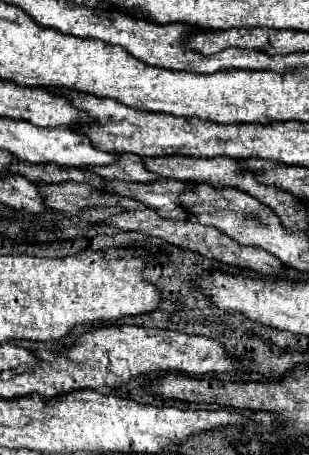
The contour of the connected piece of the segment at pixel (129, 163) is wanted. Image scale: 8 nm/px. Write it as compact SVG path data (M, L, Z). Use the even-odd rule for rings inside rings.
M119 153L117 163L111 163L109 167L87 167L89 171L95 171L103 179L117 179L117 181L137 181L137 183L151 183L159 179L159 175L149 173L143 167L141 157L133 153Z

